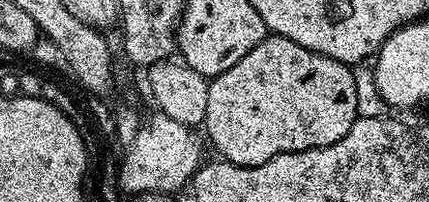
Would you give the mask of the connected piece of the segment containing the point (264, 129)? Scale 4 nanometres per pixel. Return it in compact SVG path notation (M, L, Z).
M269 35L258 43L234 67L222 71L222 75L208 82L209 95L202 124L208 132L207 140L217 149L223 160L235 165L261 165L283 153L306 151L338 143L346 131L356 122L357 92L354 73L341 61L330 59L321 53L310 51L285 37Z

